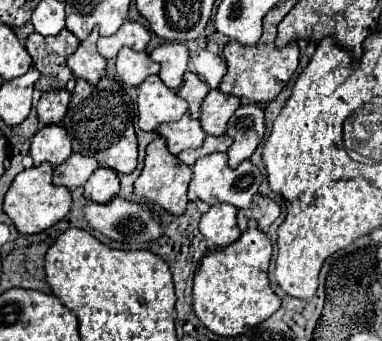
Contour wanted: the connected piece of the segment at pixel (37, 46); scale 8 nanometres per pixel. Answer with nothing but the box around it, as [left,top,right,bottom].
[26,30,80,92]

